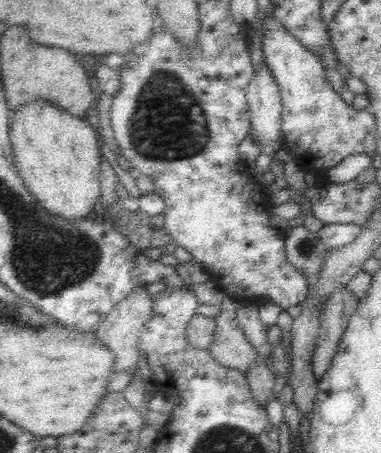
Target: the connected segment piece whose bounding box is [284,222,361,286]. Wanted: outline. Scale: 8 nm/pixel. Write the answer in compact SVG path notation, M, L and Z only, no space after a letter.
M355 222L325 225L314 234L304 225L284 230L286 261L292 267L306 273L309 286L325 266L327 255L335 249L347 246L359 238L360 227Z

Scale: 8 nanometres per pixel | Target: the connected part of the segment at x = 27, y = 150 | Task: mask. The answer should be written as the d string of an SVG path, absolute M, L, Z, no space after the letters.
M30 100L12 112L9 125L14 166L23 179L25 187L36 199L40 211L48 211L52 215L78 220L92 215L101 195L99 149L96 132L90 127L86 115L72 116L67 110L50 104L47 100Z

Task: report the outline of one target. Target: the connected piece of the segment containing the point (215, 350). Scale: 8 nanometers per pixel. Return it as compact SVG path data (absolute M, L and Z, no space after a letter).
M232 310L214 318L216 332L208 350L222 367L237 369L245 376L259 359L258 351L248 342L243 328L236 324Z

